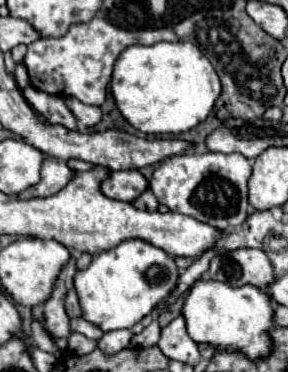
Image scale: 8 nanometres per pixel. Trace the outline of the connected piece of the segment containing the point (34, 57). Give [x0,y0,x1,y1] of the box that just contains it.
[23,16,177,106]

